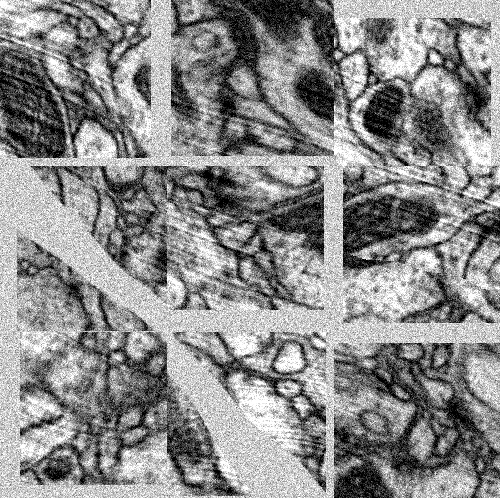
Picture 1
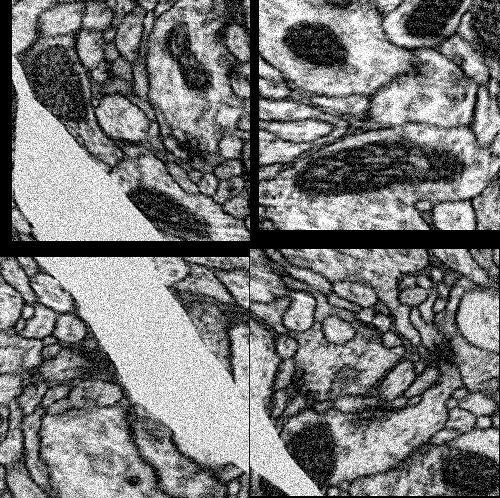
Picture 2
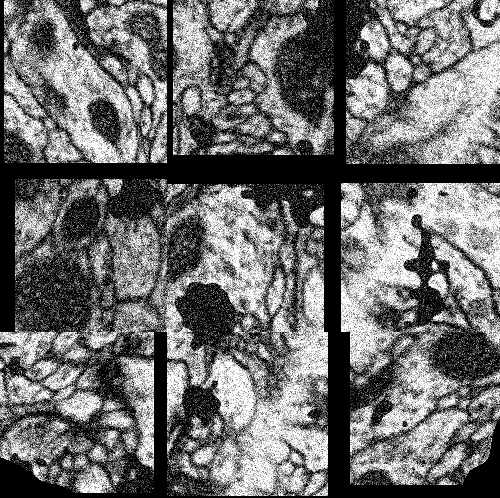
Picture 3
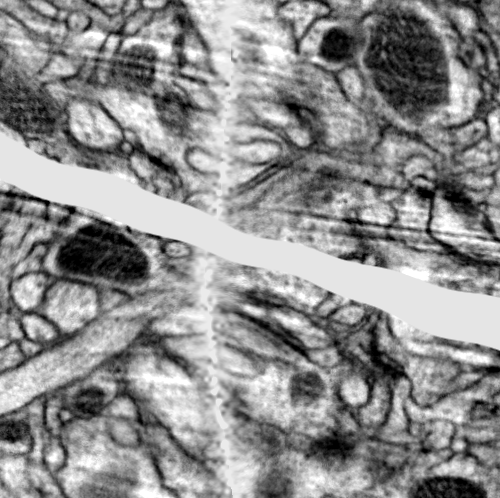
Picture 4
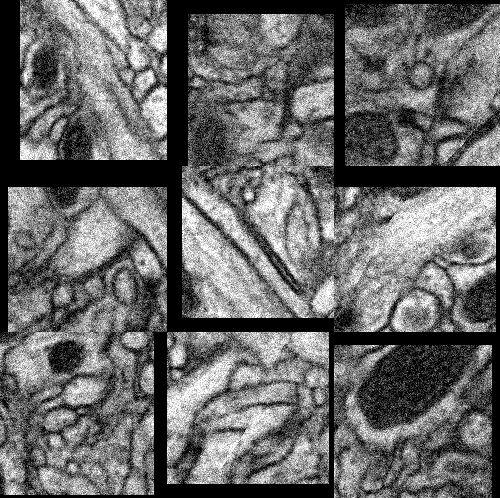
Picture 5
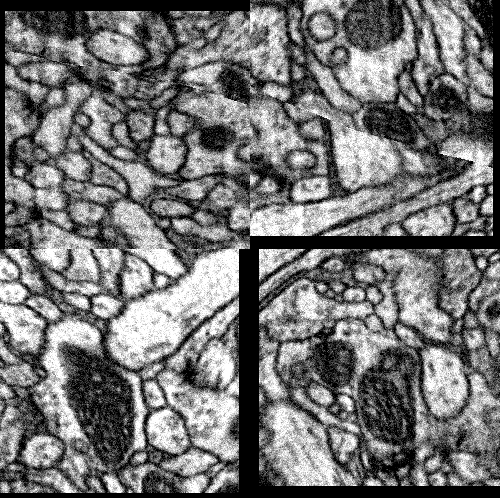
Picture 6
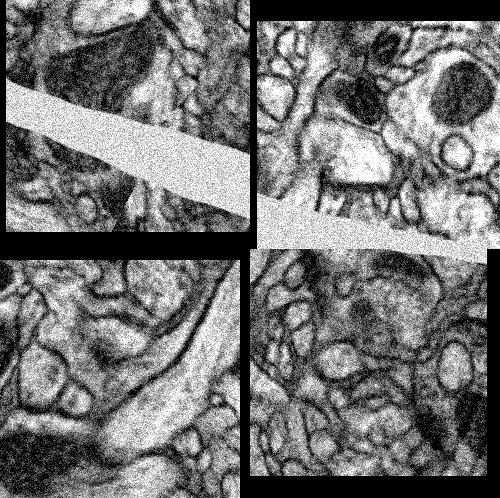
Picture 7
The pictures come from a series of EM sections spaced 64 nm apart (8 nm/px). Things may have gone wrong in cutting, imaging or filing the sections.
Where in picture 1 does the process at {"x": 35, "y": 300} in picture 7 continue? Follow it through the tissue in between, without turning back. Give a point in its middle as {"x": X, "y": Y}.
{"x": 354, "y": 71}

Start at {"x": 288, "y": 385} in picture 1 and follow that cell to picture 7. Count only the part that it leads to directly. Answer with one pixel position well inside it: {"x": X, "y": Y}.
{"x": 382, "y": 199}

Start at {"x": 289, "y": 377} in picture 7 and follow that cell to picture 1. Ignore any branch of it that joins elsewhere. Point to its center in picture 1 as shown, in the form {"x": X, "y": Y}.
{"x": 410, "y": 352}

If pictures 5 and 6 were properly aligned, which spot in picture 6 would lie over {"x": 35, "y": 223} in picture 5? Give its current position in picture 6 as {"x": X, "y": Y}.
{"x": 354, "y": 76}

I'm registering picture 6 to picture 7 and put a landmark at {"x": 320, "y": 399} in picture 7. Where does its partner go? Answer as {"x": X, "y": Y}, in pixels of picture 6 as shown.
{"x": 128, "y": 171}

